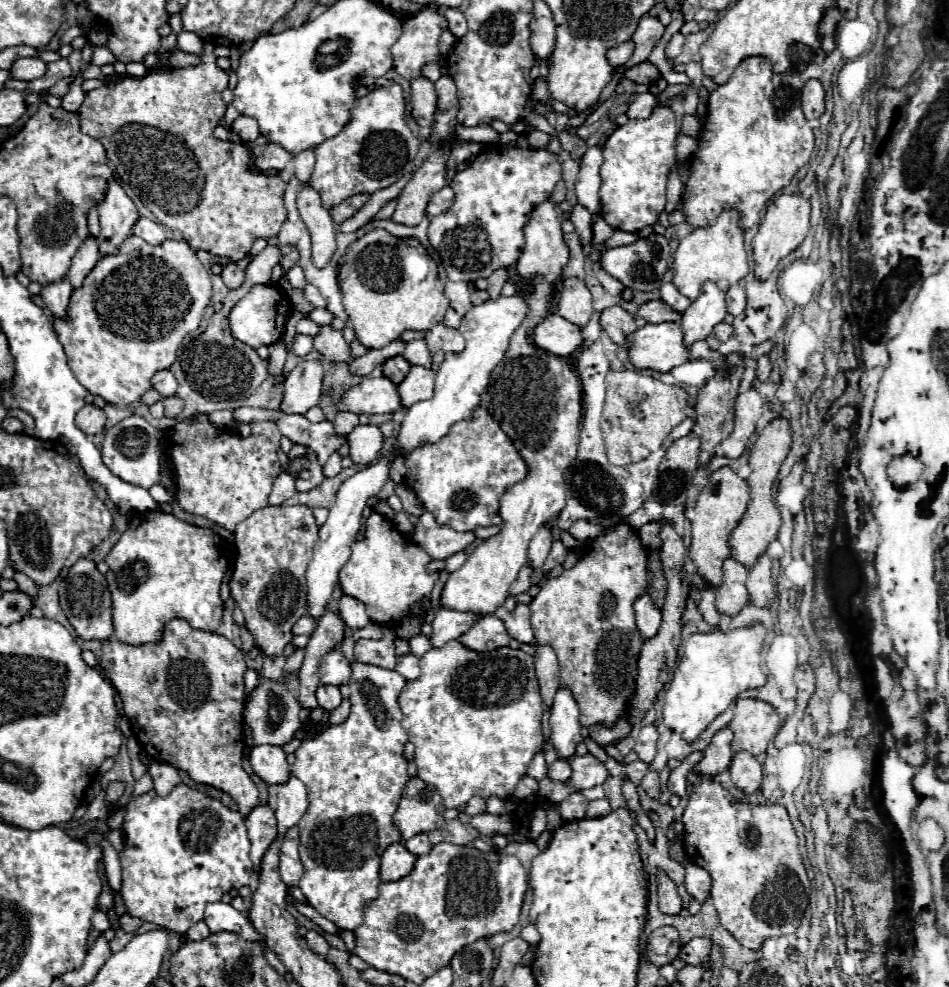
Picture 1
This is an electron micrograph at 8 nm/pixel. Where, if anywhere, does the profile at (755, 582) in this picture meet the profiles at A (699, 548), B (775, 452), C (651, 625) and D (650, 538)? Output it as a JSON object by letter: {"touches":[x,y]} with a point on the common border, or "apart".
{"A":"apart","B":{"touches":[757,560]},"C":"apart","D":"apart"}

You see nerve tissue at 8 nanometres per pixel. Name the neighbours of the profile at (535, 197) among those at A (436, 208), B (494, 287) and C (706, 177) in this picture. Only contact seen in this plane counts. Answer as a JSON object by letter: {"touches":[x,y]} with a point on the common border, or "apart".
{"A":{"touches":[450,205]},"B":{"touches":[498,270]},"C":"apart"}

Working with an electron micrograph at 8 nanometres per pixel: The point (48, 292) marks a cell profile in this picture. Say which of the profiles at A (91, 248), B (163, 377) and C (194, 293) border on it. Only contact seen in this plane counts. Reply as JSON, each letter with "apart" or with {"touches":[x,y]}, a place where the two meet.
{"A":{"touches":[70,282]},"B":"apart","C":{"touches":[66,309]}}

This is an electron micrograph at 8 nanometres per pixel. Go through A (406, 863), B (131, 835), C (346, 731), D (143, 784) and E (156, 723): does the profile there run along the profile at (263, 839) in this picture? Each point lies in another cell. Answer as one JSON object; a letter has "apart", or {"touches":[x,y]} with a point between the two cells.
{"A":"apart","B":{"touches":[250,846]},"C":"apart","D":"apart","E":{"touches":[252,809]}}

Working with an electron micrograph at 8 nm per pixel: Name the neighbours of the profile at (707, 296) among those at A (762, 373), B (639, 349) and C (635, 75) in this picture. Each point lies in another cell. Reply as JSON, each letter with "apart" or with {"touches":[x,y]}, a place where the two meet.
{"A":"apart","B":{"touches":[682,336]},"C":"apart"}

